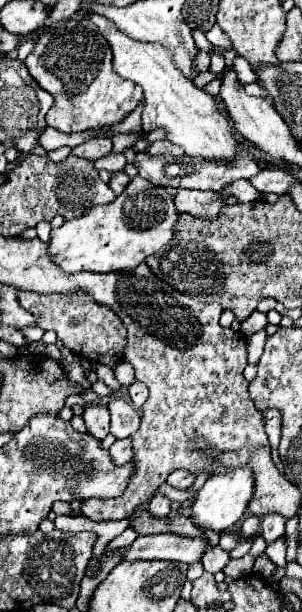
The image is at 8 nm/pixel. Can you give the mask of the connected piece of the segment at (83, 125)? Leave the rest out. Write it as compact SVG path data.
M62 20L56 28L48 28L36 42L34 52L24 60L30 76L38 82L40 88L52 94L54 104L46 114L46 124L60 130L60 132L84 132L104 126L114 126L122 122L140 102L142 102L142 88L130 80L118 78L112 70L112 54L106 38L98 34L98 28L88 20Z

